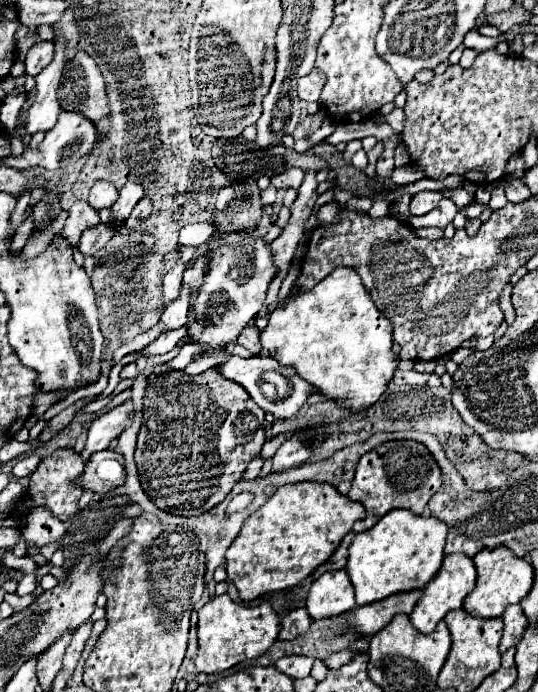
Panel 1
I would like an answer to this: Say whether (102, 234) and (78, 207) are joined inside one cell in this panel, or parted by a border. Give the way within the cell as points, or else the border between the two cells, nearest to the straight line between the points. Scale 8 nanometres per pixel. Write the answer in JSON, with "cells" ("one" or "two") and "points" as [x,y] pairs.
{"cells":"two","points":[[74,246],[79,242],[79,238],[81,238],[85,230],[96,228],[102,223]]}

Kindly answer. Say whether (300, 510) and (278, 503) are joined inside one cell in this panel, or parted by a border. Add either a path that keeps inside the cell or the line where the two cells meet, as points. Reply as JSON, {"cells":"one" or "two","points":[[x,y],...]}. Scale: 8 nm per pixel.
{"cells":"one","points":[[277,504]]}

